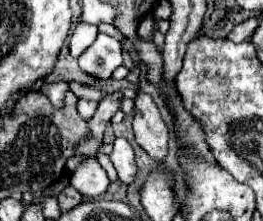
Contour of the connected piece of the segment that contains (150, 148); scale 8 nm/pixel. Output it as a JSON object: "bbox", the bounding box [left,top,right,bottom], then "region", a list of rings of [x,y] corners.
{"bbox":[133,92,169,160],"region":[[[137,92],[133,102],[135,102],[135,108],[133,108],[133,134],[135,134],[137,144],[153,160],[165,160],[169,130],[163,122],[163,116],[161,116],[155,100],[145,92]]]}

